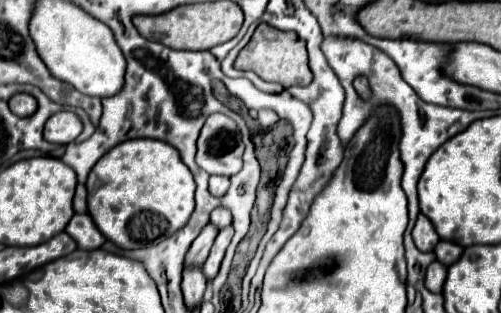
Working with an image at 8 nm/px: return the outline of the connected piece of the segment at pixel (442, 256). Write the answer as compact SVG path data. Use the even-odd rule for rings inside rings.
M441 240L437 246L435 246L435 256L439 262L443 262L445 266L451 266L451 262L455 262L459 256L463 254L463 248L455 242L447 242L447 240Z

